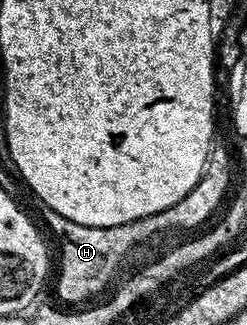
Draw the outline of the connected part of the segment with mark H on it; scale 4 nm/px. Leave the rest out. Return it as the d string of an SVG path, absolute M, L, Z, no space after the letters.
M217 142L209 149L209 160L205 163L199 182L195 182L193 189L182 200L154 216L132 220L119 226L79 226L79 222L71 222L71 218L63 218L63 214L49 212L45 224L61 243L61 265L58 268L56 265L55 268L58 298L66 300L69 304L65 304L69 306L81 306L89 302L84 300L91 299L96 292L101 292L108 286L109 279L128 258L132 248L155 239L160 232L173 232L176 228L197 228L205 223L208 225L218 215L217 207L224 202L228 192L229 152L221 142Z

